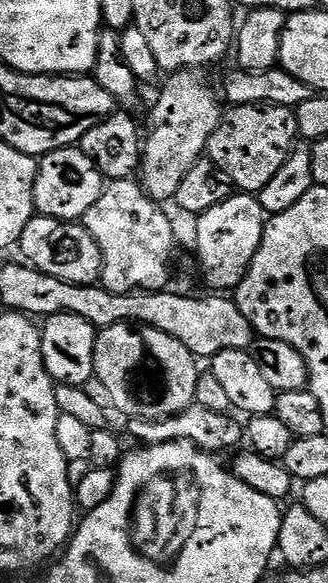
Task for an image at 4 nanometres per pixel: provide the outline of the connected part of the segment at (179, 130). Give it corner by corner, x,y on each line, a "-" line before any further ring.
190,69
170,74
166,78
167,86
160,91
151,109
151,130
148,133
146,130
141,145
137,177
144,192
156,203
174,202
181,179
193,171
197,162
204,160
209,139
223,121
225,109
220,94
211,90
210,83
203,75

